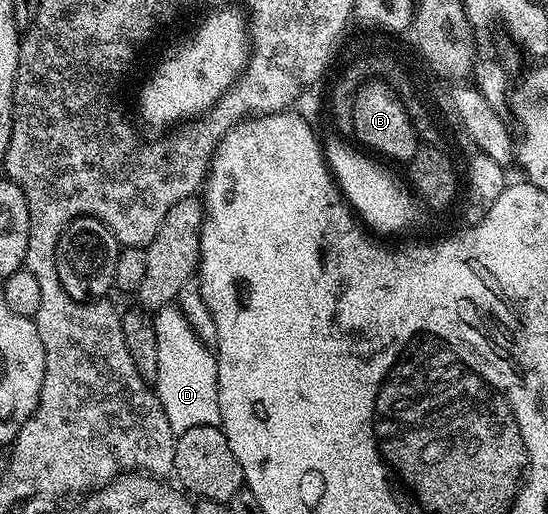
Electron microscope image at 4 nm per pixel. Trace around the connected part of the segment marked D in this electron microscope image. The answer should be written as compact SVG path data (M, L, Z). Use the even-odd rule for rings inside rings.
M178 305L162 306L154 311L153 325L157 336L157 376L153 389L169 416L169 428L178 436L189 432L189 428L219 426L219 359L208 343L202 342L193 332L189 320L180 312Z

